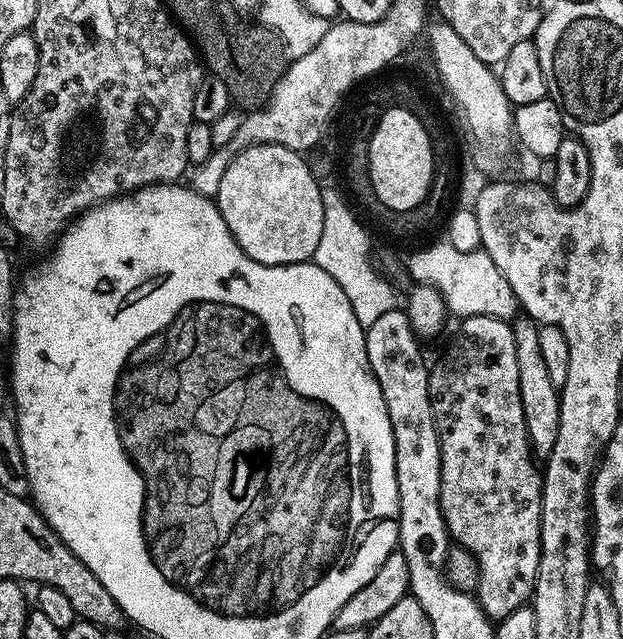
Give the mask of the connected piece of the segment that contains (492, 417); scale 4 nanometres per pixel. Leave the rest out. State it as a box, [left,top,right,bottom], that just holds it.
[428,315,544,621]

